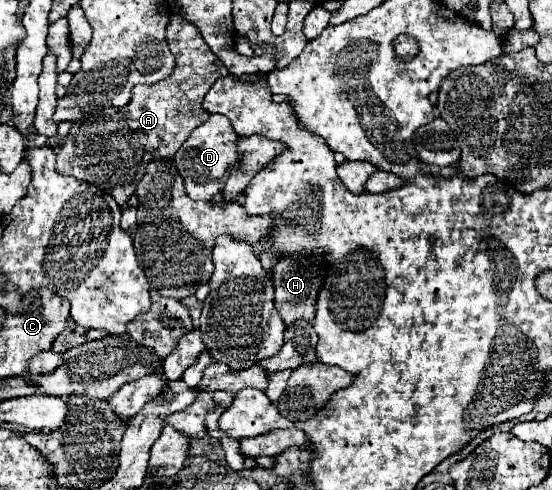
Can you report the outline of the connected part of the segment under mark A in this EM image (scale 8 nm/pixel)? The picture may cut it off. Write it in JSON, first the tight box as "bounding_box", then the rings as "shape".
{"bounding_box":[55,16,229,204],"shape":[[[181,16],[171,18],[171,22],[167,26],[167,42],[169,42],[171,52],[175,54],[175,68],[173,68],[171,76],[167,76],[167,78],[163,78],[163,80],[159,80],[159,82],[155,82],[151,86],[133,88],[131,102],[127,106],[123,106],[123,108],[105,108],[93,120],[77,120],[77,122],[73,122],[73,126],[71,126],[67,138],[65,138],[65,144],[57,152],[55,170],[59,174],[73,176],[77,180],[95,184],[97,188],[109,192],[117,200],[117,204],[125,204],[129,200],[129,196],[135,192],[137,180],[145,172],[145,164],[151,158],[173,158],[173,154],[189,138],[191,130],[197,128],[197,124],[203,124],[207,120],[209,112],[205,112],[203,106],[201,106],[203,96],[213,86],[213,82],[217,78],[221,78],[221,76],[227,76],[229,70],[209,50],[203,36],[199,34],[199,30]]]}

